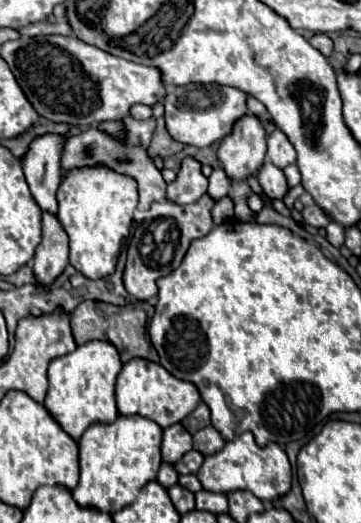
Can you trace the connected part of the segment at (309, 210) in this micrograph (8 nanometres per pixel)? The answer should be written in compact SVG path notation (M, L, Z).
M318 204L306 206L306 208L302 210L302 216L304 216L304 220L306 220L310 226L314 226L314 228L324 228L324 226L328 226L328 222L332 222L332 218L330 218Z

